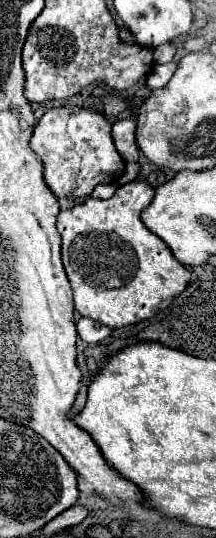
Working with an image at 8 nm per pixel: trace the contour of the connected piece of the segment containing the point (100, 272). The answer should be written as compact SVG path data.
M135 180L117 188L109 200L89 196L57 216L62 263L73 288L75 310L81 316L109 328L123 328L153 318L185 290L191 272L139 218L153 196L155 190L147 182Z

